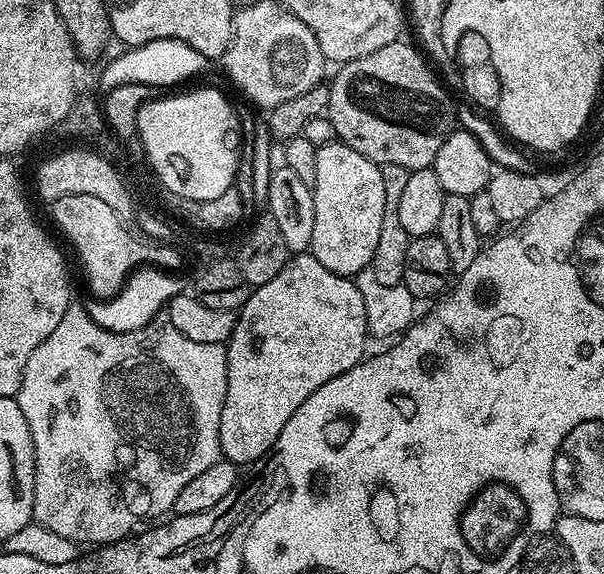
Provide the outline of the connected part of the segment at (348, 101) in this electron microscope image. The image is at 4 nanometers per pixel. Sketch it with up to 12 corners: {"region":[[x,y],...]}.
{"region":[[411,43],[341,64],[326,115],[373,163],[433,167],[454,103]]}

